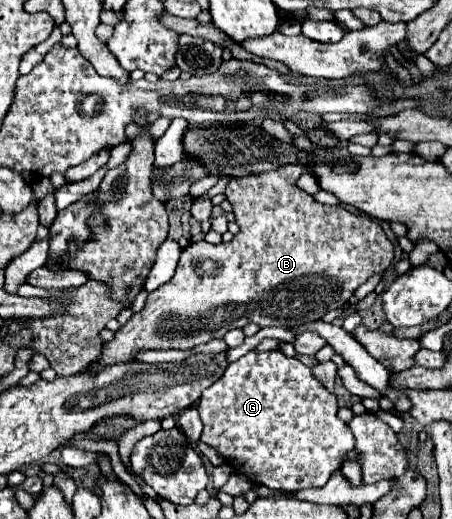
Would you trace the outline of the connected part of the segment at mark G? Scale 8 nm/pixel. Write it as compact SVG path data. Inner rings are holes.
M249 351L245 357L229 363L223 377L203 391L197 409L205 425L201 441L219 451L235 473L245 475L255 485L267 485L269 489L299 491L323 487L329 477L341 469L343 455L355 447L351 429L337 417L339 405L335 393L313 377L305 363L297 357L283 355L281 351Z

